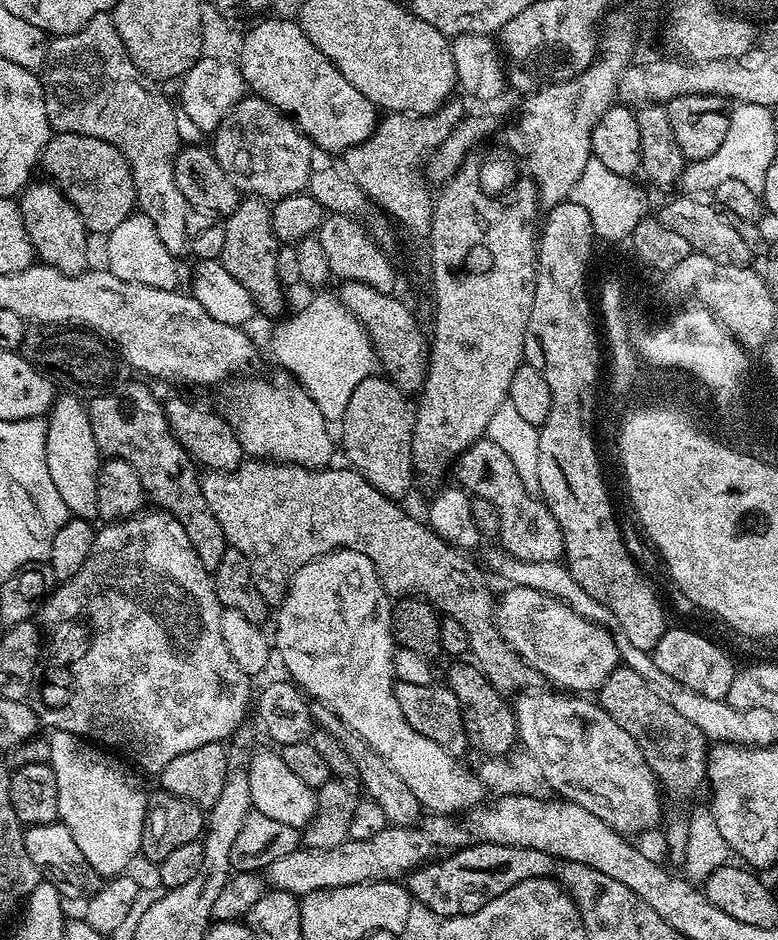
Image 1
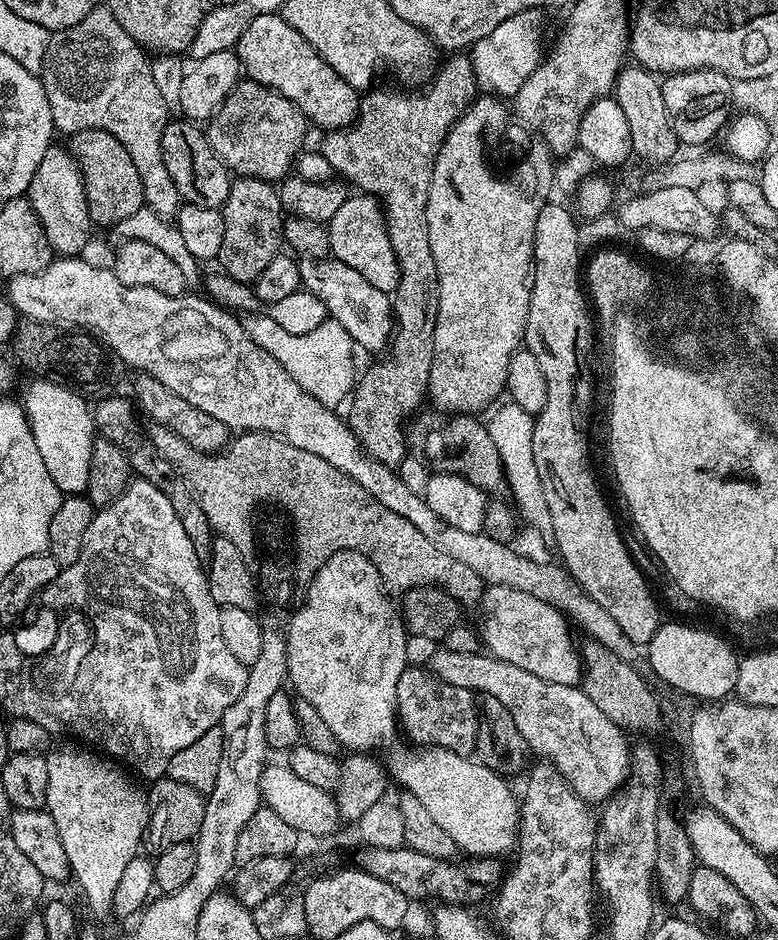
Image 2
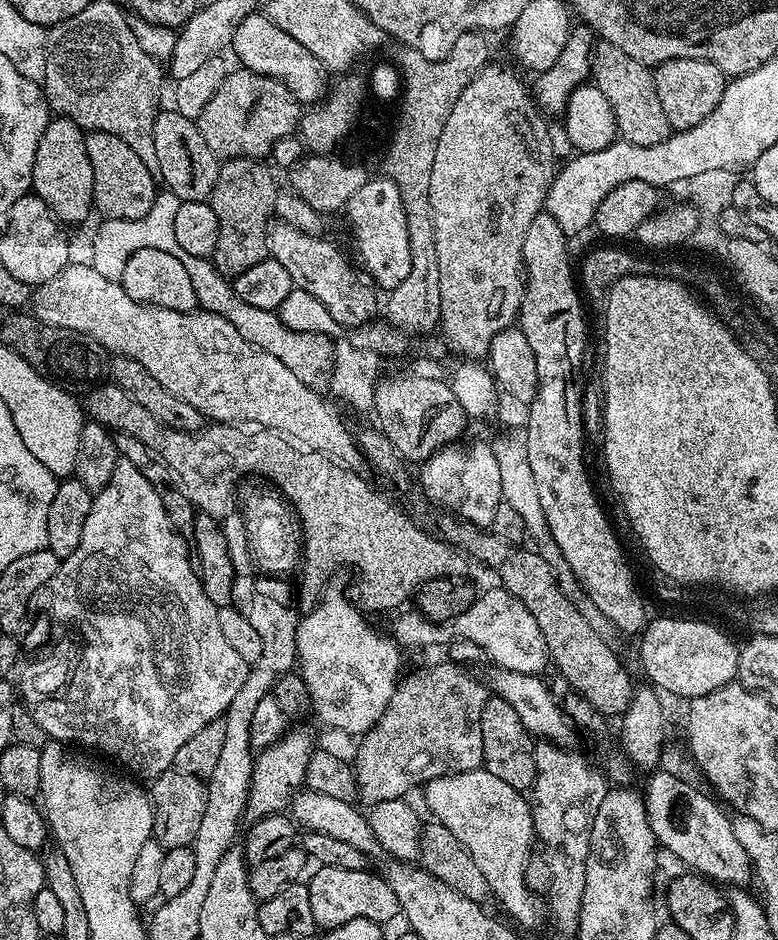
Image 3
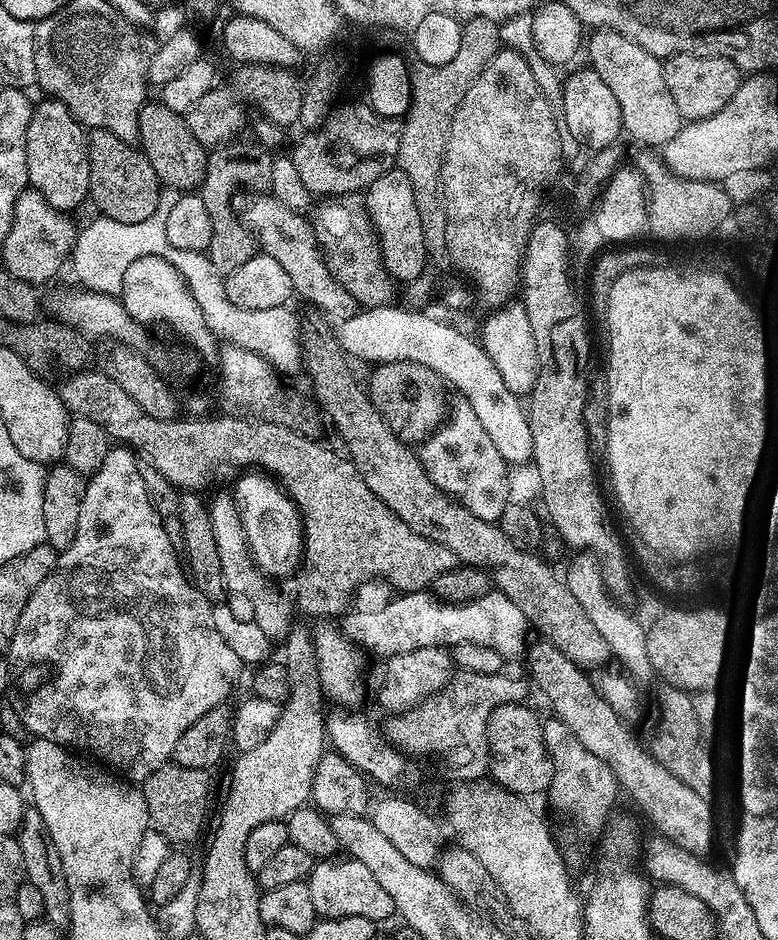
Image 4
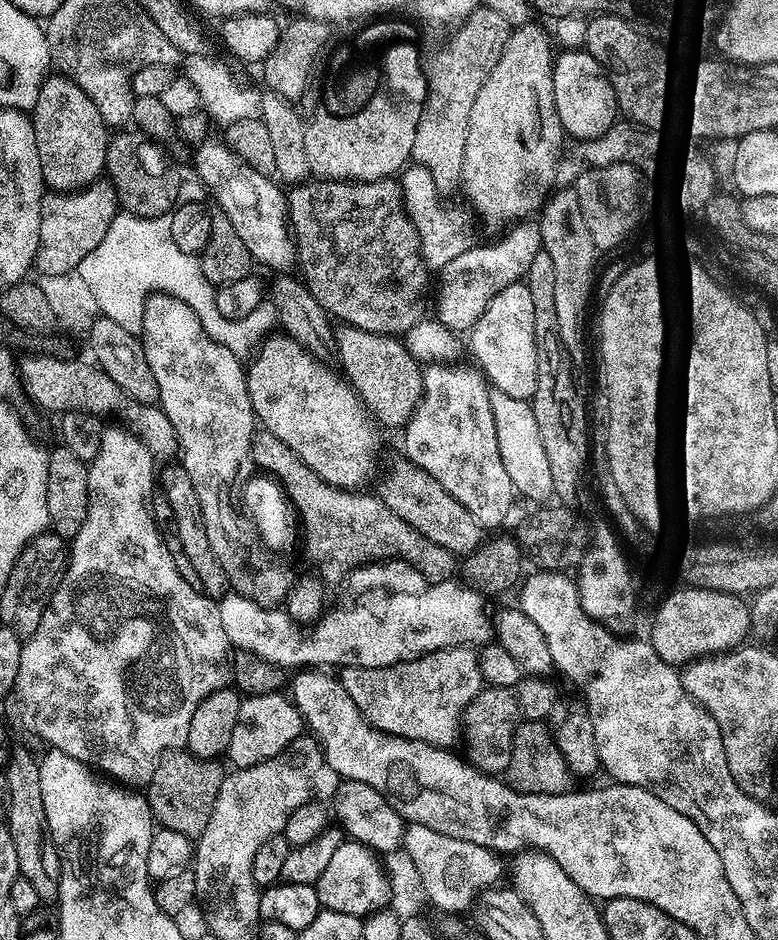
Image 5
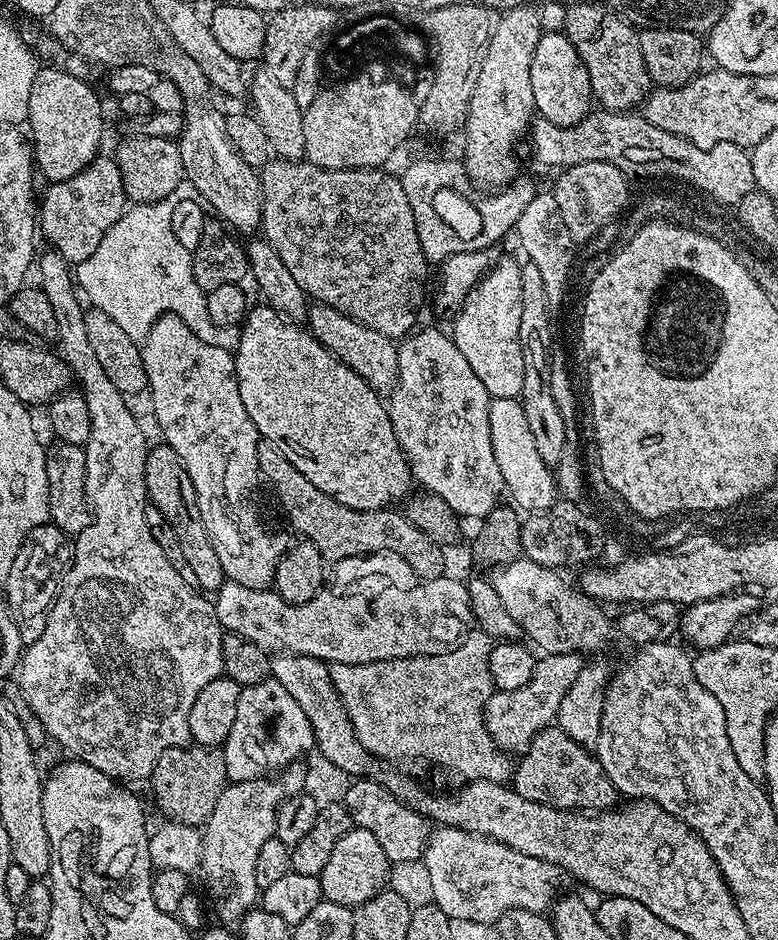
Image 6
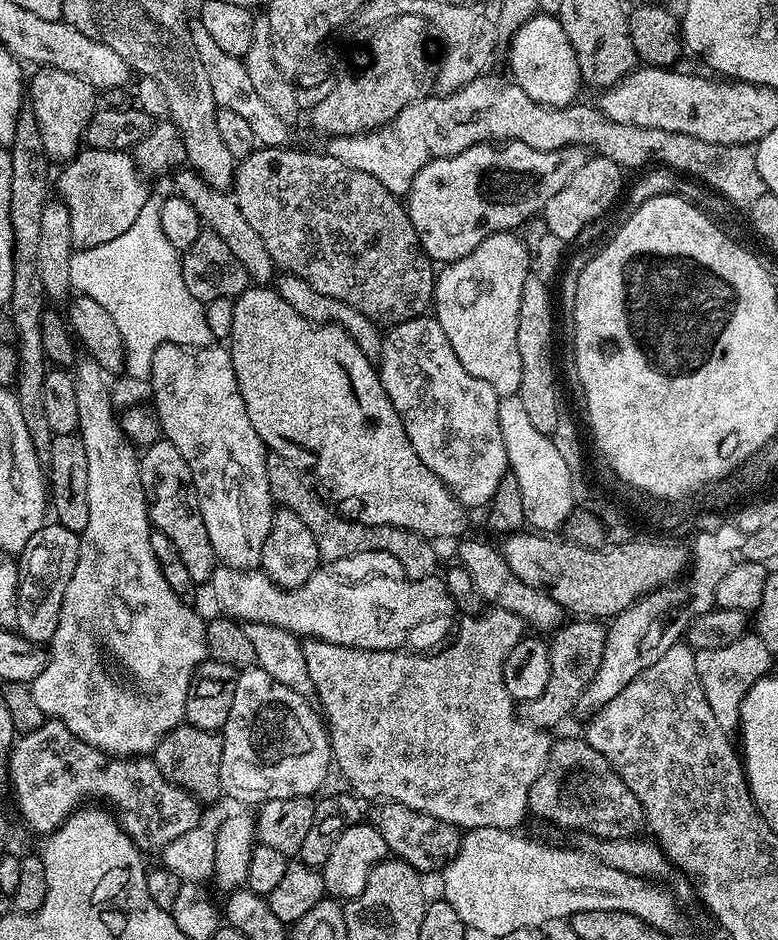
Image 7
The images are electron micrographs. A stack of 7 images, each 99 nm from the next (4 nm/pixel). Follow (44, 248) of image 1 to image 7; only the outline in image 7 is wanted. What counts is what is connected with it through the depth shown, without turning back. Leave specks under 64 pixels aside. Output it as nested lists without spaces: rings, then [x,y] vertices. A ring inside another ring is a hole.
[[[41,67],[34,72],[30,76],[30,107],[34,118],[38,118],[44,153],[48,155],[49,161],[67,162],[81,151],[85,143],[87,124],[98,109],[97,89],[65,70]]]

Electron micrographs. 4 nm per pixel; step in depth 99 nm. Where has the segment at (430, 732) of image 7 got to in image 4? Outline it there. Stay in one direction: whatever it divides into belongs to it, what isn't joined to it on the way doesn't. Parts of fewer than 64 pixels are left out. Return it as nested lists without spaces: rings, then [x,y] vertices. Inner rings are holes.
[[[423,648],[422,650],[410,650],[406,654],[398,654],[397,656],[389,656],[381,659],[380,664],[376,664],[372,668],[372,673],[367,673],[366,684],[369,689],[371,687],[376,691],[376,700],[385,708],[385,713],[401,714],[410,712],[426,700],[431,700],[436,693],[441,692],[447,687],[449,681],[454,675],[454,665],[452,663],[452,653],[448,648]]]

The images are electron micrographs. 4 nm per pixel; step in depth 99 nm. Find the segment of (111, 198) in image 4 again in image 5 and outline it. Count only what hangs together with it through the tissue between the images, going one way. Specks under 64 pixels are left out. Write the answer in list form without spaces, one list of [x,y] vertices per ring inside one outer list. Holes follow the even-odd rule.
[[[128,130],[117,131],[120,133],[117,136],[115,133],[109,139],[104,163],[106,180],[116,192],[117,205],[130,216],[168,216],[177,203],[178,197],[176,197],[176,188],[172,185],[172,176],[168,173],[168,160],[164,157],[163,150],[160,149],[163,147],[139,130],[124,131]]]

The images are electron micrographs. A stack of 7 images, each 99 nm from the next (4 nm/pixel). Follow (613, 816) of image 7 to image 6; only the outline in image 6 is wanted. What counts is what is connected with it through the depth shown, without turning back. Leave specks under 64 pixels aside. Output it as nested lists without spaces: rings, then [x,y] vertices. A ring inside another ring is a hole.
[[[555,726],[542,729],[515,761],[510,787],[522,794],[522,798],[549,804],[552,808],[608,810],[618,800],[616,788],[606,778],[606,770],[602,770],[595,755]]]

